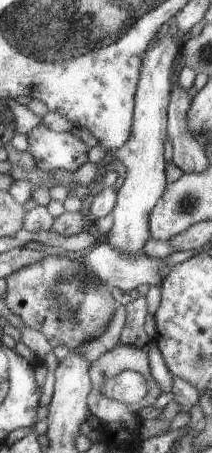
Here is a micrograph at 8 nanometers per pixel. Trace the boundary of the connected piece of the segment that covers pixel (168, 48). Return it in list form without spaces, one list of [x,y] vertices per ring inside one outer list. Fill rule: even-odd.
[[[169,34],[148,47],[136,91],[132,137],[120,150],[111,153],[127,166],[127,175],[120,181],[118,200],[112,211],[113,225],[104,240],[129,255],[144,254],[145,243],[149,237],[152,237],[150,230],[152,211],[168,186],[167,177],[165,177],[165,167],[167,167],[165,141],[169,137],[167,135],[167,107],[171,99],[171,89],[173,89],[173,83],[171,83],[173,63],[177,61],[177,53],[180,53],[181,47],[182,43],[173,41]]]

